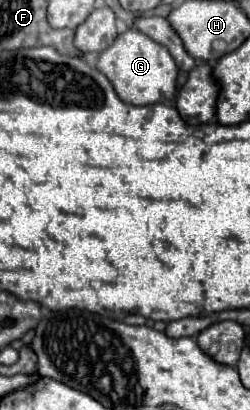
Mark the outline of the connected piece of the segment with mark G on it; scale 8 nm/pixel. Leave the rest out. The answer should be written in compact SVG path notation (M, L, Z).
M127 29L111 47L107 47L97 61L97 69L111 81L121 101L129 105L153 105L171 101L177 87L177 65L165 45L153 41L139 29Z

